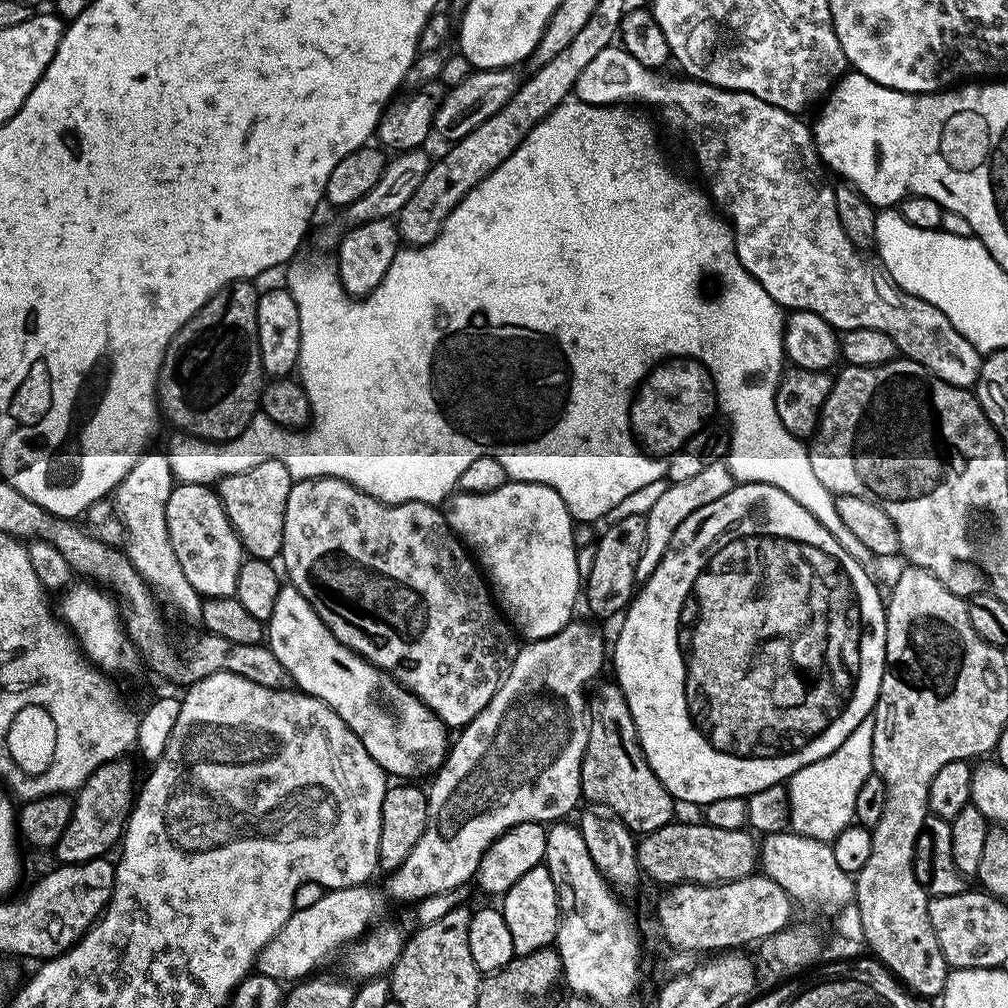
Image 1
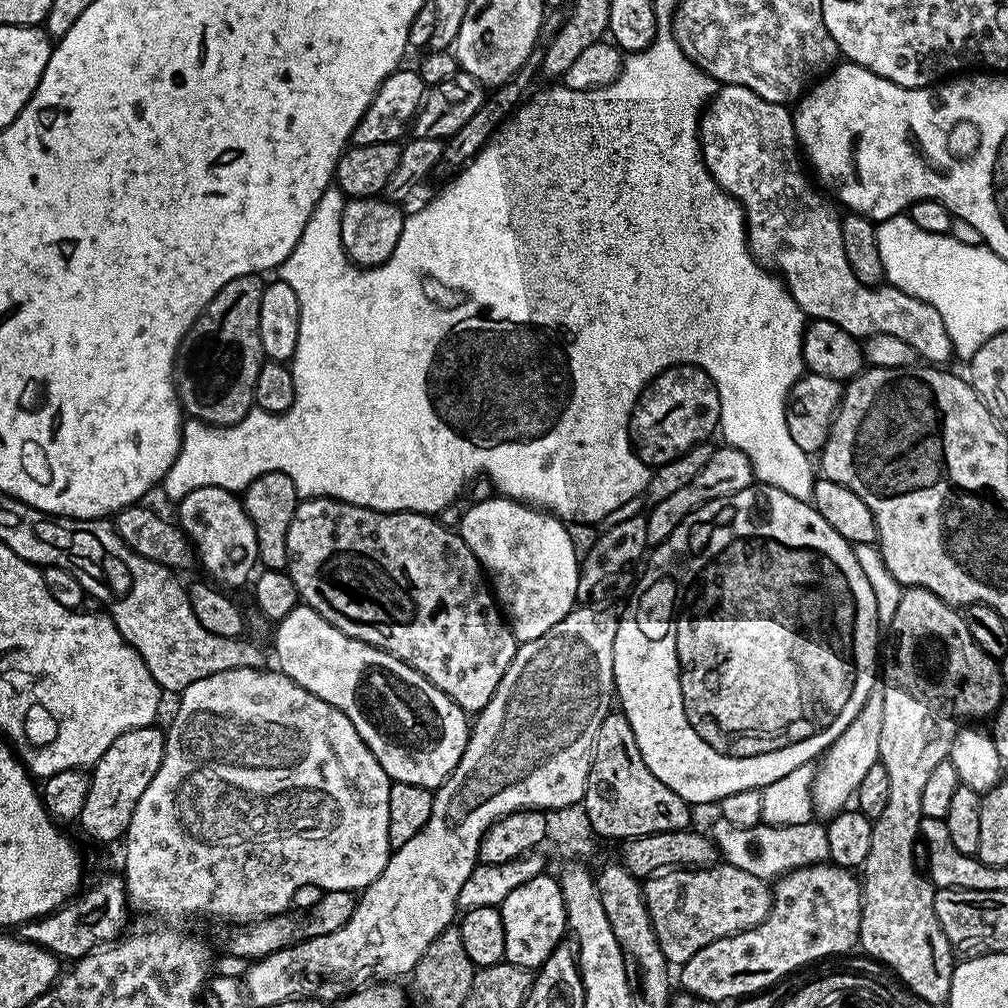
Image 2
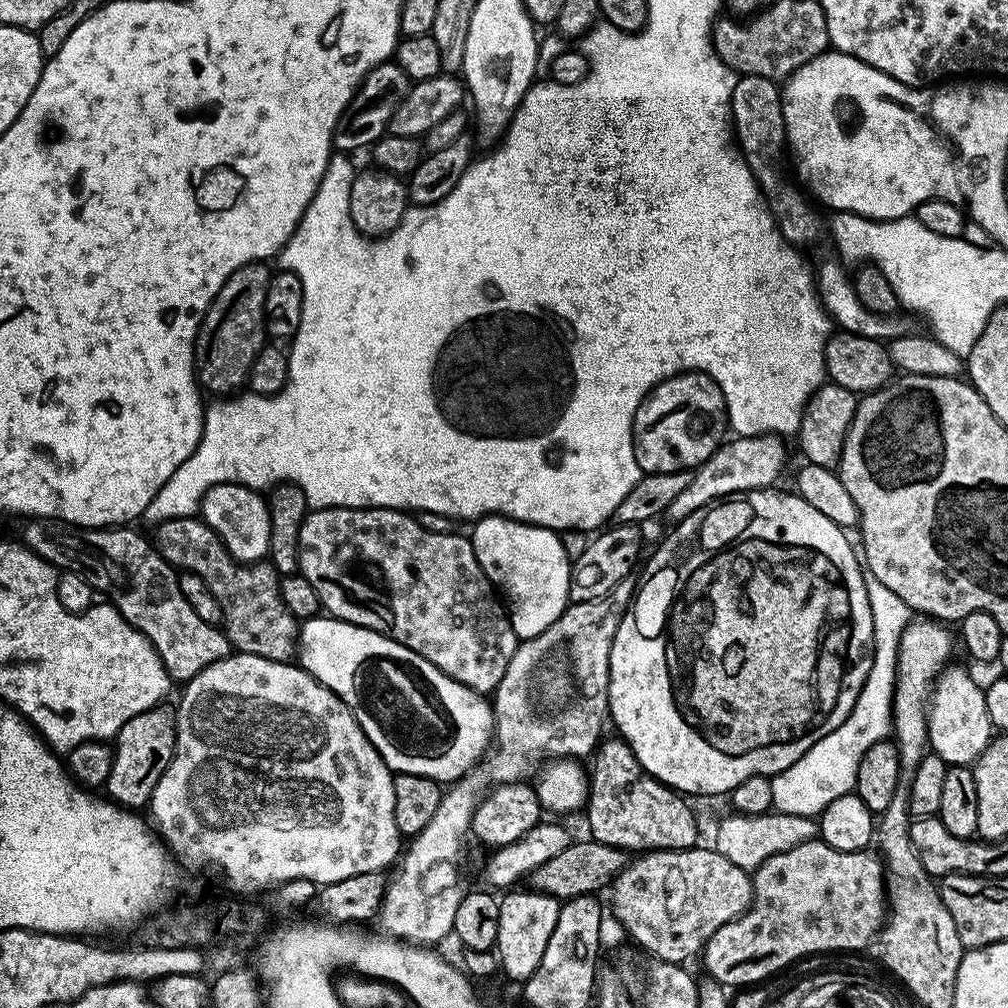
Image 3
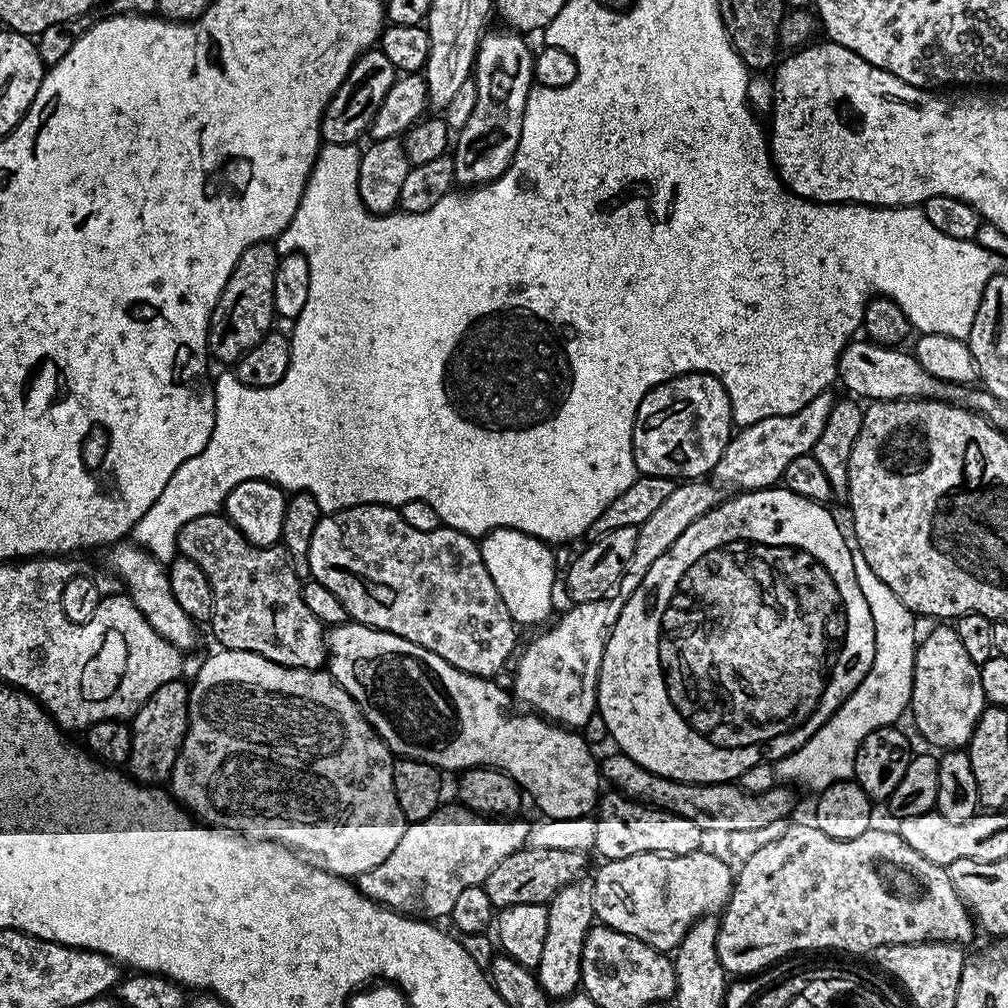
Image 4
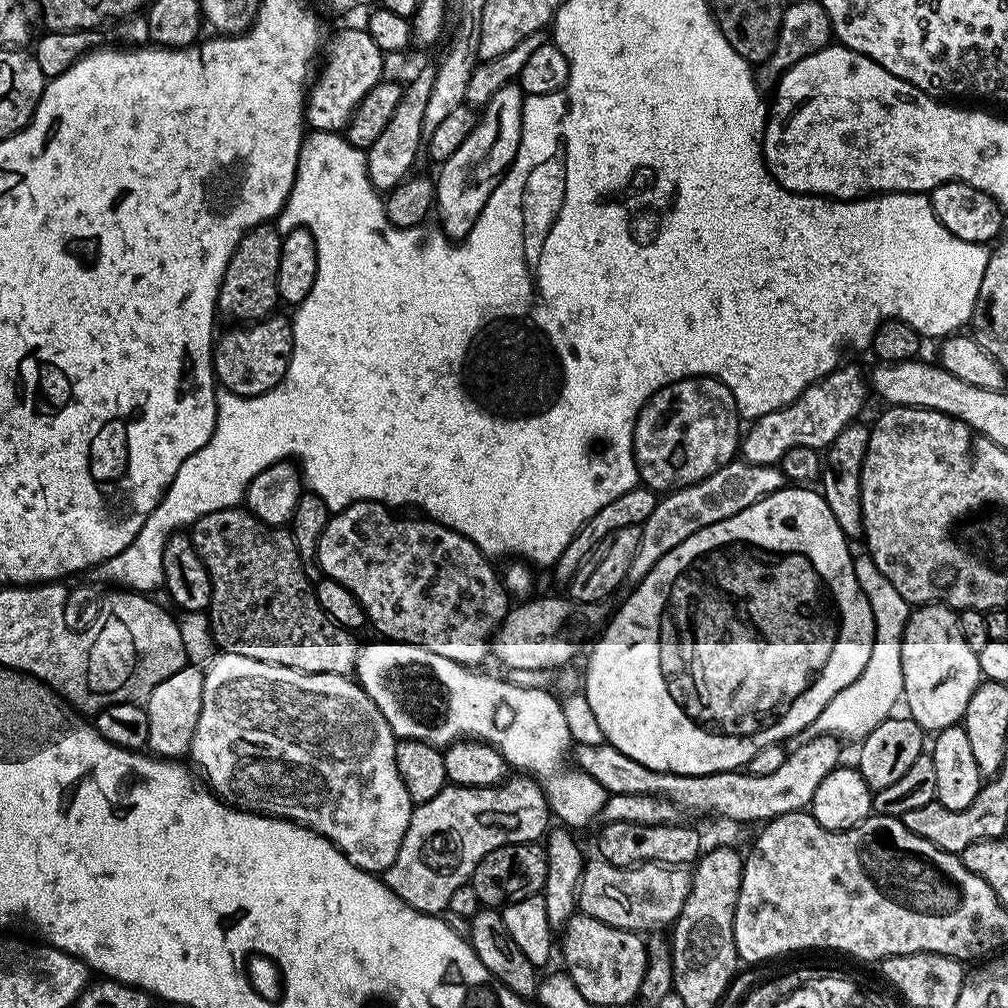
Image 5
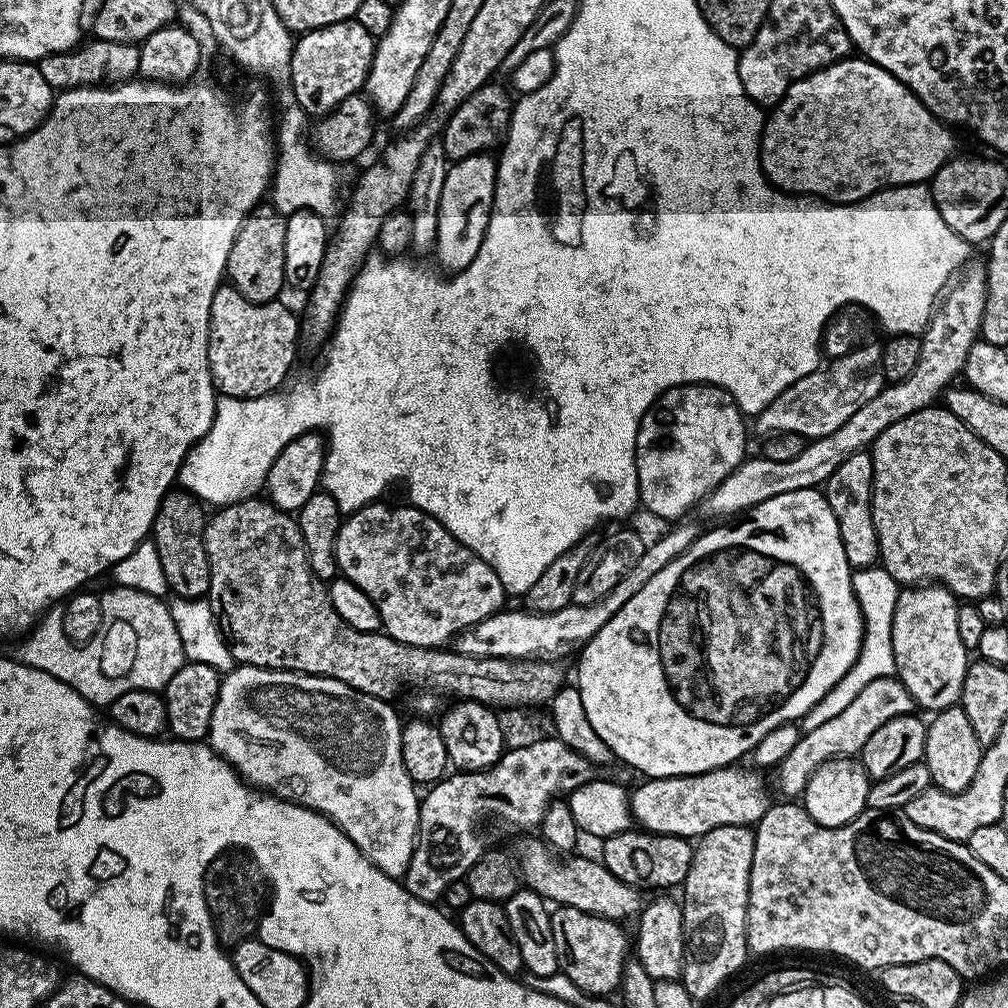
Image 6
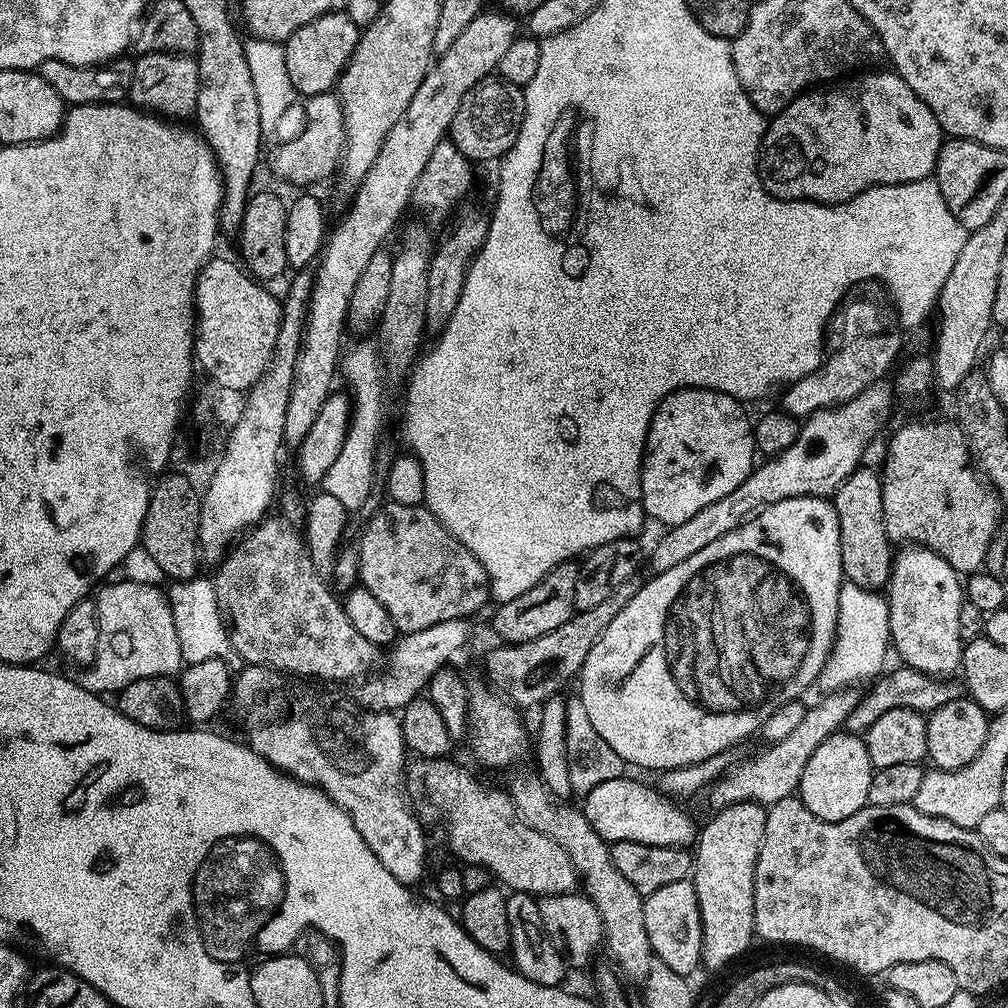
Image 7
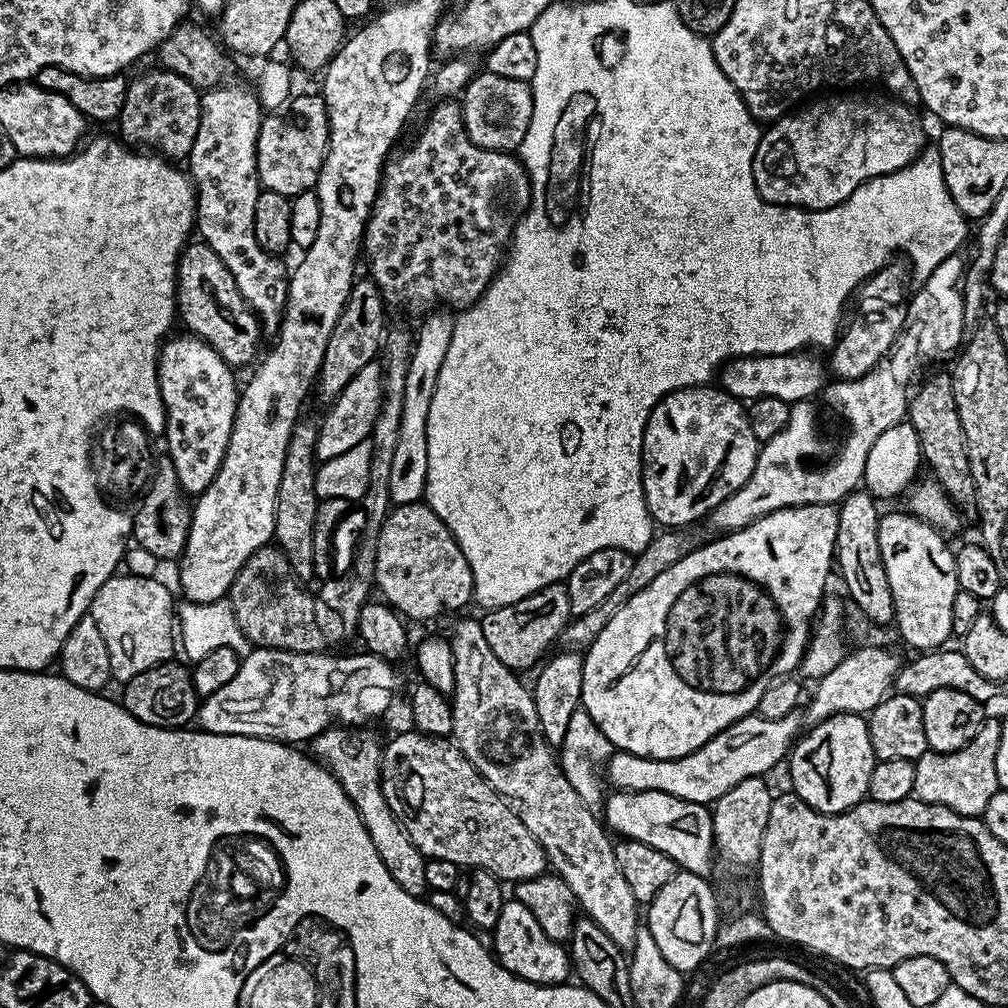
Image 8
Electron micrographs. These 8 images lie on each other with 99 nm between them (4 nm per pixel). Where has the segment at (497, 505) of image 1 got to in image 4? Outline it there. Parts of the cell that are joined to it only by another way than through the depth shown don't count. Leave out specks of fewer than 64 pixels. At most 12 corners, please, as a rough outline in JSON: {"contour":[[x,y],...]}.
{"contour":[[513,528],[479,541],[513,625],[540,624],[558,588],[553,549]]}

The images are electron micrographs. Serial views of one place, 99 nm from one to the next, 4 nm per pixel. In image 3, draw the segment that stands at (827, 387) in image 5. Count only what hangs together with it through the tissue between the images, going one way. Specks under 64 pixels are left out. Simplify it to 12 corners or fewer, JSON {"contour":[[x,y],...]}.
{"contour":[[775,434],[736,436],[692,472],[666,516],[768,490],[788,452]]}

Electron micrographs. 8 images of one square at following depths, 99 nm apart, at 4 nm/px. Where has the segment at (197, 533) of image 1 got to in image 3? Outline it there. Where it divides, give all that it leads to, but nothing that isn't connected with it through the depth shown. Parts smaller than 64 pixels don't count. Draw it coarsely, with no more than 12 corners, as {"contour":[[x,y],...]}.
{"contour":[[219,484],[199,519],[242,564],[268,555],[270,510],[257,489]]}

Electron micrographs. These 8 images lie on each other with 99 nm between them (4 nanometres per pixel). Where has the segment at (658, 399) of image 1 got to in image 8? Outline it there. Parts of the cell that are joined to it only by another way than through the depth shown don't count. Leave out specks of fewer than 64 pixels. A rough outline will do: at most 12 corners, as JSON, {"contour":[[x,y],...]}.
{"contour":[[723,387],[652,408],[648,513],[703,521],[754,474],[758,441]]}

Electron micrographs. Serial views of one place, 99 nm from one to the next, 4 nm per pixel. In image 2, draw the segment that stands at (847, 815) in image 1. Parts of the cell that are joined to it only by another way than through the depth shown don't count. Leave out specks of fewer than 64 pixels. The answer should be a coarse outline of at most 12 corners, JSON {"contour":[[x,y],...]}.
{"contour":[[885,684],[810,780],[817,817],[845,811],[879,761]]}

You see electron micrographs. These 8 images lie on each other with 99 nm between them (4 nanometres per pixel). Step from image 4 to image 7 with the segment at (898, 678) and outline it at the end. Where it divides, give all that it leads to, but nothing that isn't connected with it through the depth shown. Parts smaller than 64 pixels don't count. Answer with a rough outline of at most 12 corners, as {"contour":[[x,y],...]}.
{"contour":[[843,581],[815,689],[870,680],[890,650],[887,599]]}

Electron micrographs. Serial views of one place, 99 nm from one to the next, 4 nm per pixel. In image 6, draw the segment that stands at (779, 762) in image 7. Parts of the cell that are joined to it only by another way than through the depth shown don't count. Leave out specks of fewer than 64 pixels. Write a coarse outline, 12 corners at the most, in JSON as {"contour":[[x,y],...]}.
{"contour":[[757,769],[649,777],[629,795],[645,831],[691,840],[754,826]]}

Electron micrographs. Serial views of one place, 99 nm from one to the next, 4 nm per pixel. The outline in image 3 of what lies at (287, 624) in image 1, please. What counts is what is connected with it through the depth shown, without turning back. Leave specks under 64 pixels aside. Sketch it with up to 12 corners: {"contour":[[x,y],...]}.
{"contour":[[308,617],[298,664],[394,774],[485,757],[494,708],[389,636]]}

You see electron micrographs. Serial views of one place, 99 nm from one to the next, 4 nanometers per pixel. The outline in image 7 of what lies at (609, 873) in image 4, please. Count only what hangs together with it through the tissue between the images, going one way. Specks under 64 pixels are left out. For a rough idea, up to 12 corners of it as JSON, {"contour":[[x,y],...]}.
{"contour":[[448,758],[406,791],[460,862],[539,898],[577,891],[566,850]]}

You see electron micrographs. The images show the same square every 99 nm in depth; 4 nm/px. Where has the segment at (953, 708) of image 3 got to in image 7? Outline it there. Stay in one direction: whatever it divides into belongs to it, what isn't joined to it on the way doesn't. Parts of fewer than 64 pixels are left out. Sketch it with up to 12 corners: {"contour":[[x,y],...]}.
{"contour":[[934,550],[895,553],[891,647],[907,667],[960,666],[961,573]]}

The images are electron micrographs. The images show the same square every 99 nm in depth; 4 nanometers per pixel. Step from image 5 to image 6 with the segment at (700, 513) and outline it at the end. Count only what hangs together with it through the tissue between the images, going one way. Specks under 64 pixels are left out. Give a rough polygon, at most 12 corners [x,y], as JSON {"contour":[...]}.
{"contour":[[969,259],[920,336],[910,375],[798,458],[747,457],[703,498],[708,518],[819,489],[886,426],[933,407],[981,339],[987,263]]}

